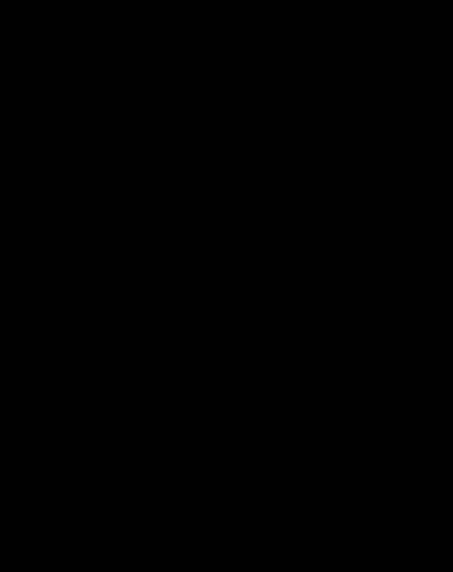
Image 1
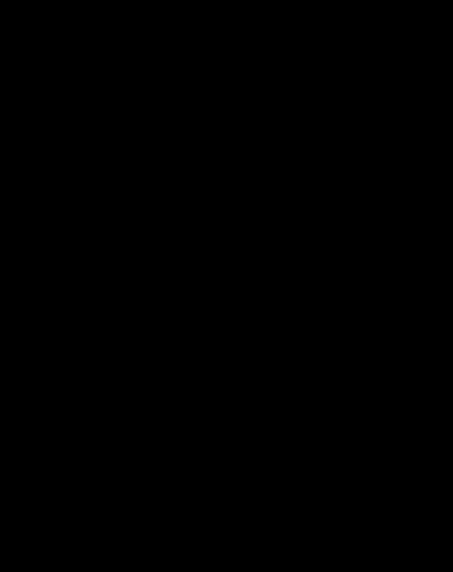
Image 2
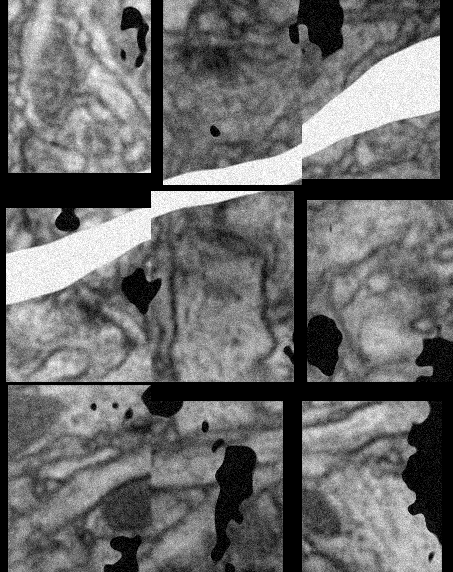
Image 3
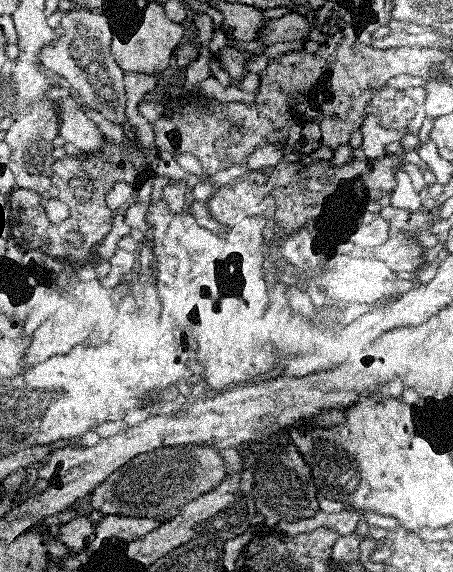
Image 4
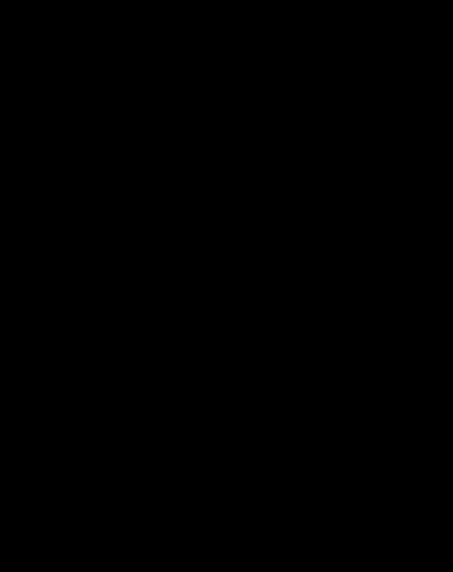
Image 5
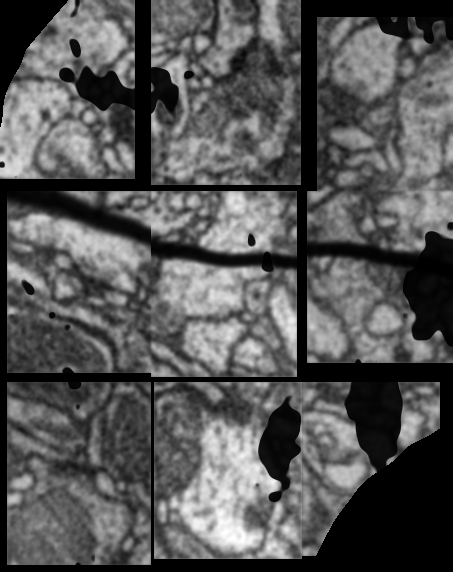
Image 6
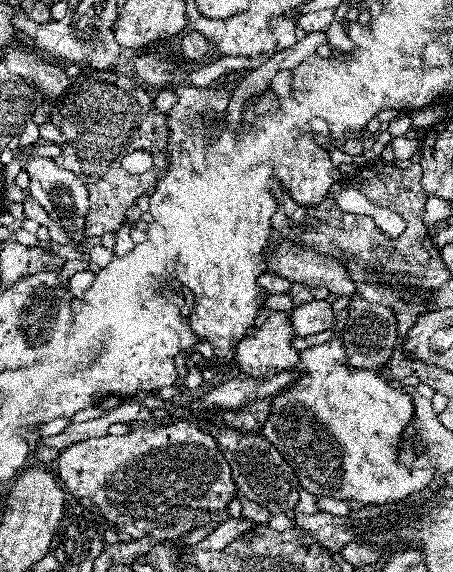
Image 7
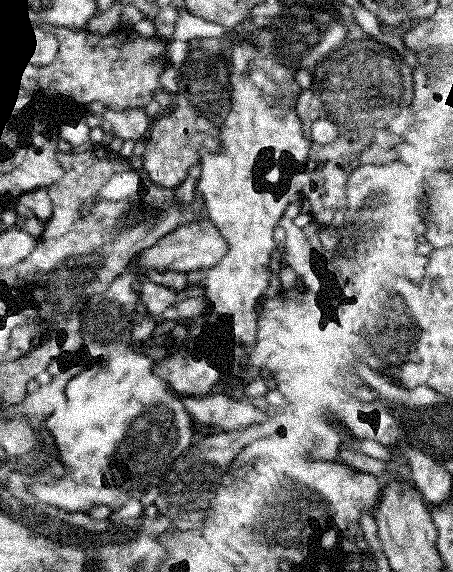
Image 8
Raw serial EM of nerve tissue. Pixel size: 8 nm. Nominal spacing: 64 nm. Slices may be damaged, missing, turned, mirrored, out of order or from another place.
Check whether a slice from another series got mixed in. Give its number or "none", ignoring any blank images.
none

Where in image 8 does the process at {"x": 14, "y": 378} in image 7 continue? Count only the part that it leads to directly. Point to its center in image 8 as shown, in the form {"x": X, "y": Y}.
{"x": 314, "y": 349}

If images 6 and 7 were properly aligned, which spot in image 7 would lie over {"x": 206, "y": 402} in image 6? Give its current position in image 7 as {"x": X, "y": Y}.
{"x": 308, "y": 401}

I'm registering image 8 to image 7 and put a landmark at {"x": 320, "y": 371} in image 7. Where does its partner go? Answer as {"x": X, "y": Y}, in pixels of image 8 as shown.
{"x": 131, "y": 381}

